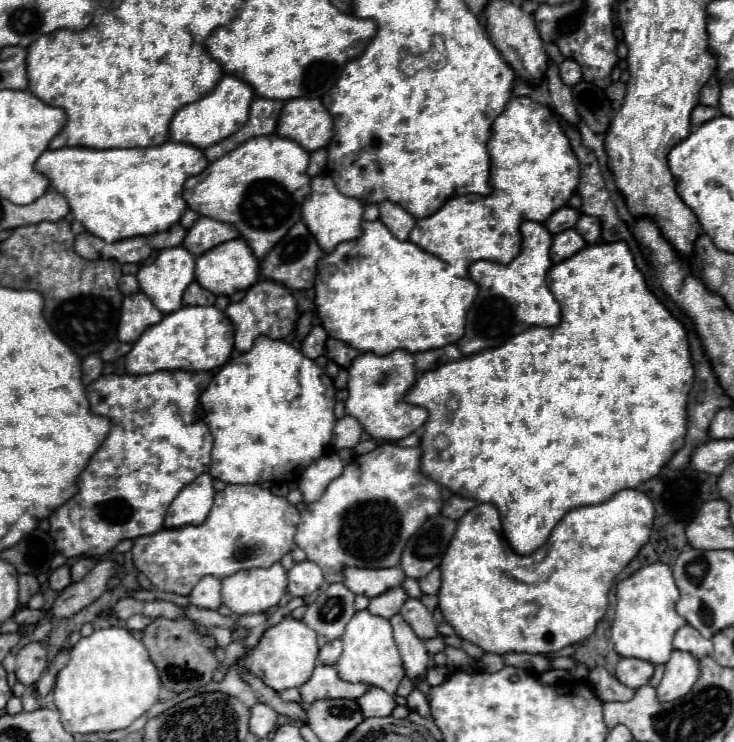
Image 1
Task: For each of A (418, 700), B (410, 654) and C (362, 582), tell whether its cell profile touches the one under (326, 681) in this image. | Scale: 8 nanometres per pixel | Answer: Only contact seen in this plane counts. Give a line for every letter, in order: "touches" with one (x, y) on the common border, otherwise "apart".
A: apart
B: apart
C: apart

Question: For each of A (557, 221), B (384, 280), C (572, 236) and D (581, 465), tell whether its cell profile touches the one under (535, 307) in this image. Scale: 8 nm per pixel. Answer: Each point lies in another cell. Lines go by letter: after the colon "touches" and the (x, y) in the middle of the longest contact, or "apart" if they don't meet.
A: touches (547, 229)
B: touches (469, 308)
C: touches (549, 250)
D: touches (529, 326)

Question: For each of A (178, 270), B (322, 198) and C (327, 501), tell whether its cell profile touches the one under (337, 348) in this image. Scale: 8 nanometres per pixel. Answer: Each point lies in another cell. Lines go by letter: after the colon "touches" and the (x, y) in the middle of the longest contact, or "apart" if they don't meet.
A: apart
B: apart
C: apart

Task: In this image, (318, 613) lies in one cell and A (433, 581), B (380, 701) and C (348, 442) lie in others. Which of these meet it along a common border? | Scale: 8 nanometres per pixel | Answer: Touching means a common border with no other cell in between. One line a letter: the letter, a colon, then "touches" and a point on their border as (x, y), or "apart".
A: apart
B: apart
C: apart

